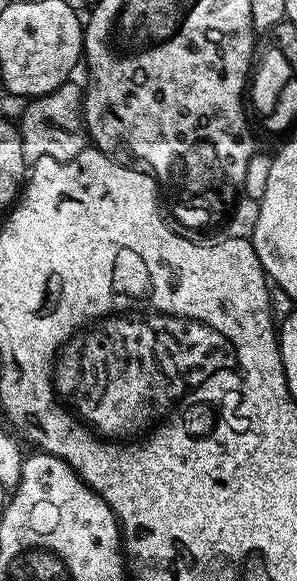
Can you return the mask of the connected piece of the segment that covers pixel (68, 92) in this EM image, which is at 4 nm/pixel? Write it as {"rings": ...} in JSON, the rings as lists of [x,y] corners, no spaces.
{"rings":[[[66,82],[46,96],[30,99],[25,113],[19,119],[19,131],[23,142],[23,154],[26,161],[43,158],[73,160],[87,147],[87,133],[83,115],[83,92],[73,82]]]}

